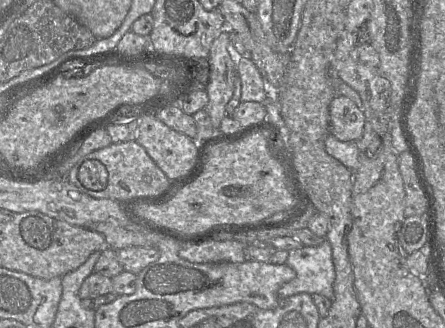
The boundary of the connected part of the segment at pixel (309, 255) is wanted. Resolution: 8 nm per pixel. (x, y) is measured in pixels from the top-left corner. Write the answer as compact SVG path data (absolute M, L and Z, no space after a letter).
M326 239L319 246L303 246L300 249L288 251L286 264L295 270L296 276L280 287L278 291L280 299L308 293L320 294L333 301L335 268L332 248Z

